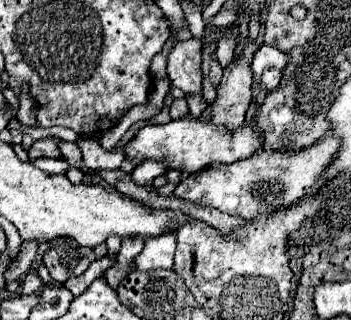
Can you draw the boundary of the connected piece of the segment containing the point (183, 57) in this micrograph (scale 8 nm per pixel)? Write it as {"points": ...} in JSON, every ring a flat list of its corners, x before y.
{"points":[[203,40,175,42,167,54,167,76,171,86,181,88,185,94,201,94,201,50]]}

